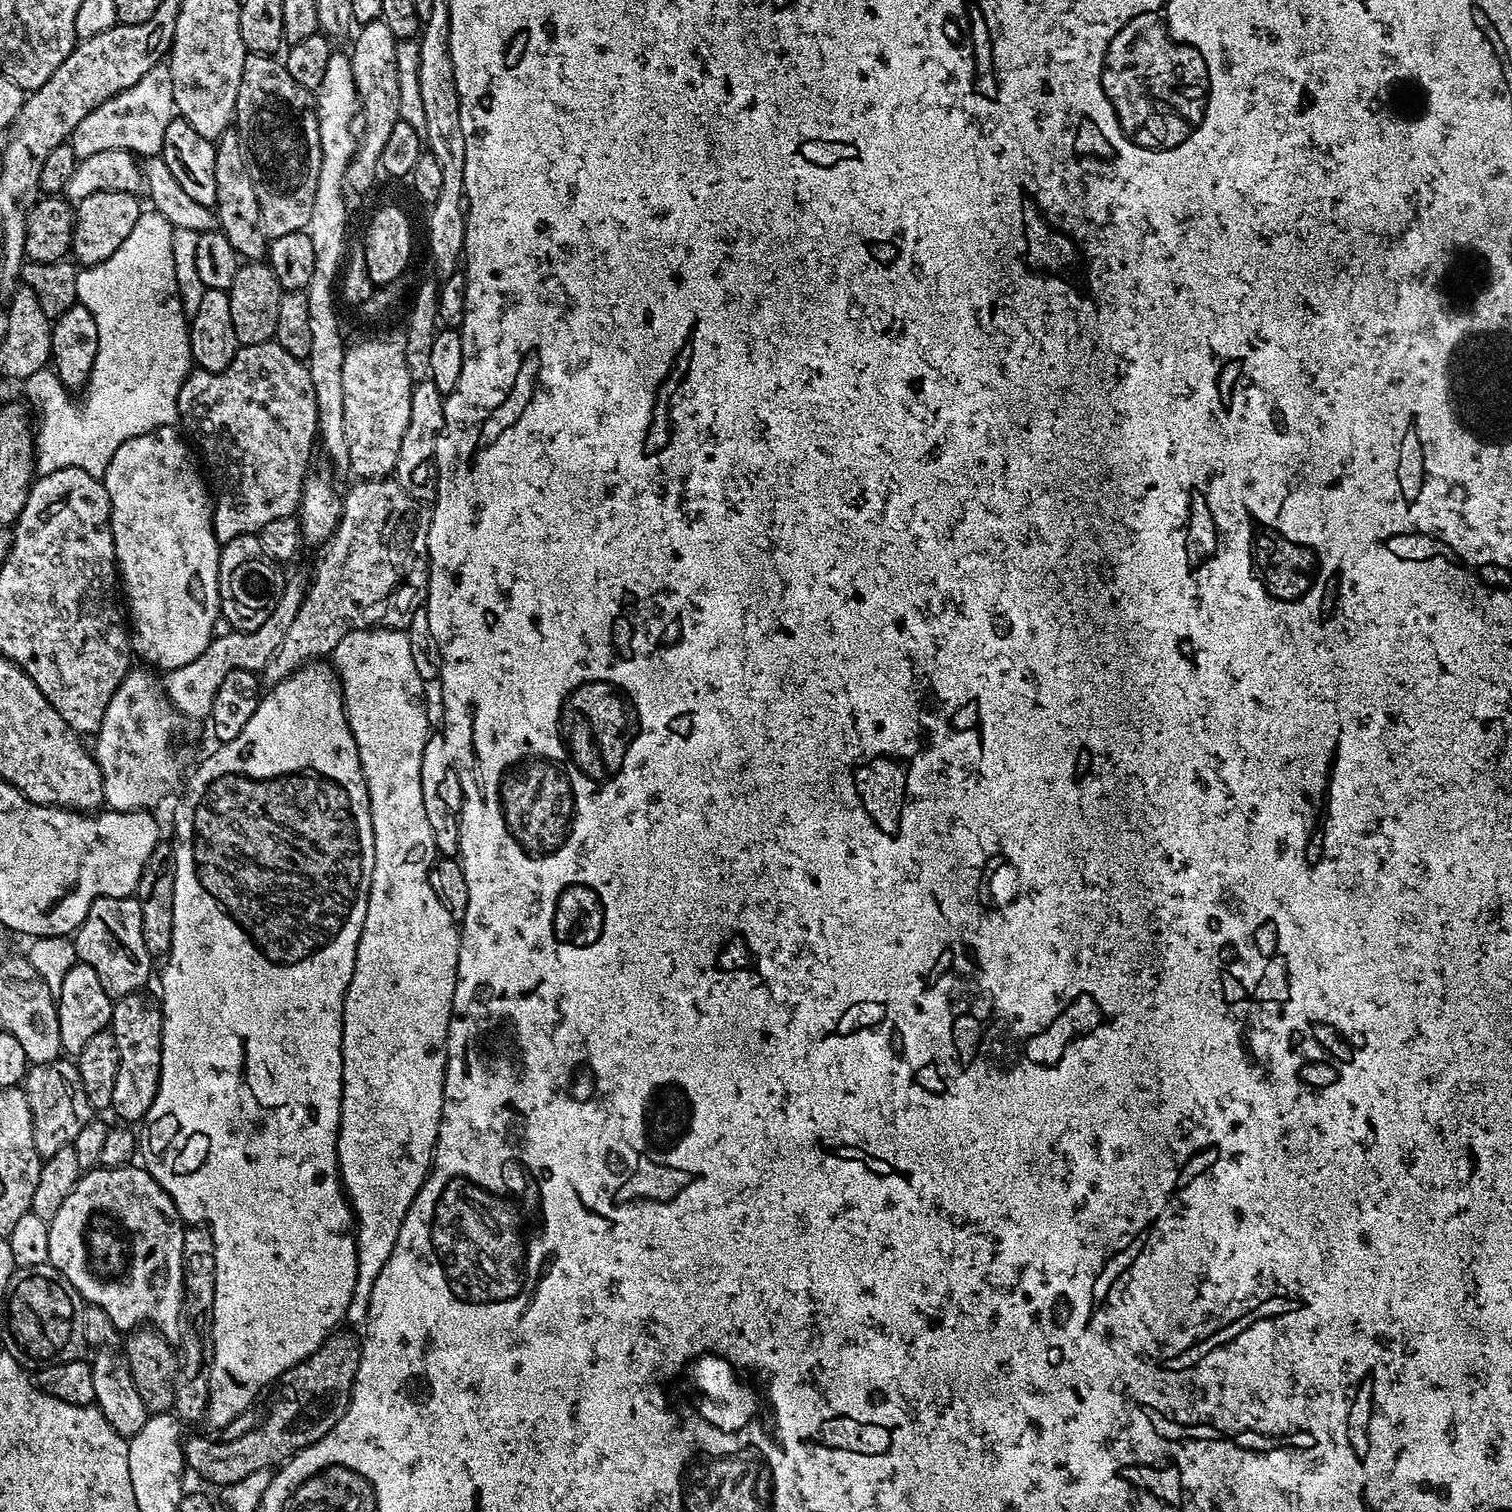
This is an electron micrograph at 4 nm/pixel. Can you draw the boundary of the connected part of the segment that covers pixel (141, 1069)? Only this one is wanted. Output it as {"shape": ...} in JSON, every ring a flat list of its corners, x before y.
{"shape":[[147,991,131,992,119,997,112,1005,112,1023,110,1031,118,1042,118,1078,114,1081,114,1098,111,1111,116,1112,117,1121,143,1121,150,1110,154,1098,160,1093,160,1067,162,1066,162,1022,164,1015,160,1009,160,1001,155,995,147,996]]}

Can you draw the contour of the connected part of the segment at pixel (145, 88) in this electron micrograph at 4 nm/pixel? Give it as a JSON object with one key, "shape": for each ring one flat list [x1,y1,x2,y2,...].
{"shape":[[161,62,154,66,154,70,150,70,150,74,146,74,141,80,134,82,134,86,122,90,117,96,112,96,106,102,102,102,102,106,90,110,90,114,86,114,86,118,82,118,82,122,78,122,78,126,74,126,70,143,76,159,81,161,90,158,90,154,102,154,102,150,122,150,123,148,140,158,159,156,164,150,166,126,170,126,175,112,174,82,170,78,167,63]]}

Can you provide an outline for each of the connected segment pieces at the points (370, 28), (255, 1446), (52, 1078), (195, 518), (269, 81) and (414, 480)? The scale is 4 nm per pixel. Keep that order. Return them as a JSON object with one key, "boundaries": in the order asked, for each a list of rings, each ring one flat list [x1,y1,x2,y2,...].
{"boundaries":[[[377,19,359,25,360,33,350,47,354,82,360,95,360,115,362,131,358,136,358,147,352,156,350,166,344,175,344,183,349,189,368,188,376,180,376,172,381,167,382,152,400,119,400,99,398,98,398,54,397,38,390,34,390,26]],[[337,1330,325,1340,322,1347,314,1350,314,1354,310,1354,302,1363,295,1364,293,1368,283,1372,274,1388,276,1401,269,1406,268,1413,266,1411,263,1413,259,1425,254,1430,250,1430,250,1434,242,1434,238,1442,221,1442,218,1438,203,1440,200,1436,189,1435,184,1440,184,1463,187,1471,197,1472,208,1484,216,1486,232,1484,249,1477,254,1471,275,1469,283,1465,306,1446,330,1434,330,1430,334,1430,342,1414,346,1414,348,1403,352,1400,352,1387,360,1361,360,1341,359,1335,351,1336,348,1332]],[[61,1058,49,1064,29,1067,22,1085,30,1102,30,1114,34,1122,34,1146,41,1158,58,1154,58,1150,71,1146,82,1126,93,1119,94,1110,82,1090,82,1078,71,1059]],[[172,426,167,428,156,428,152,432,142,434,138,438,130,438,126,442,122,442,122,446,118,446,118,450,114,450,114,458,110,458,110,462,106,466,106,470,102,477,104,488,110,494,110,506,112,507,112,537,114,538,118,576,122,581,123,595,124,592,128,595,128,604,126,600,126,612,130,617,130,643,132,645,132,650,139,659,141,656,141,658,145,660,141,660,145,665,151,666,153,669,164,668,163,670,181,668,190,662,194,662,194,658,198,658,198,654,202,654,202,650,206,650,206,646,212,641,213,635,217,631,216,620,218,624,218,621,221,619,220,591,218,590,218,562,220,561,220,550,222,545,220,541,216,539,214,526,212,525,212,506,214,497,210,491,209,485,206,483,205,477,202,475,201,469,200,472,196,469,196,464,192,461,192,456,188,453,187,446,184,445,185,437,181,435,179,431,176,433,176,430,177,429]],[[268,54,245,55,234,127,244,144,244,153,248,155,250,178,254,178,254,191,258,194,258,206,262,210,262,226,269,241,282,238,282,234,305,231,310,213,314,210,314,190,318,190,318,170,322,166,315,95,309,89,298,86,279,59]],[[417,380,412,386,410,398,410,422,406,434,402,434,402,446,398,450,398,462,394,478,417,502,432,502,436,499,436,443,444,430,445,393,434,386,432,380]]]}

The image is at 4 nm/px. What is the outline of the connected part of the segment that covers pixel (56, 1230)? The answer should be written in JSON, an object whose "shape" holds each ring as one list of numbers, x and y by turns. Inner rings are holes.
{"shape":[[97,1166,81,1175,70,1198,62,1202,62,1210,58,1210,49,1223,48,1263,66,1277,74,1290,78,1290,85,1304,106,1310,110,1322,114,1322,121,1333,127,1334,141,1326,151,1326,164,1334,175,1333,180,1326,180,1311,184,1301,182,1242,185,1227,170,1194,162,1190,147,1168]]}

